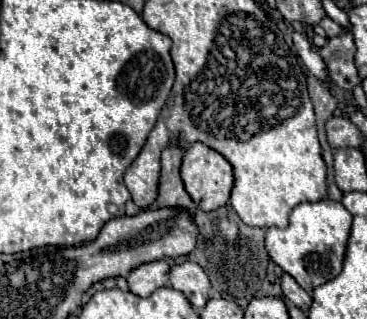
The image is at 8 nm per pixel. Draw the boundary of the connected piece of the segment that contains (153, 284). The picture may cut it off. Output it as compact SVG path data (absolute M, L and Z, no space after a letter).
M165 260L141 264L131 270L131 274L127 276L127 282L129 282L129 290L133 294L145 298L145 296L153 294L153 290L169 284L169 264Z

